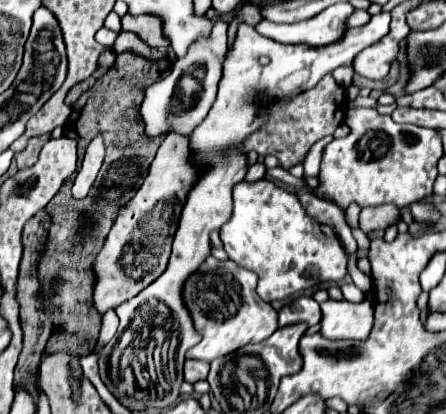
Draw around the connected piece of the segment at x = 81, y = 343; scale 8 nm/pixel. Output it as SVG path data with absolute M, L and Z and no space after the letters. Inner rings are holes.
M133 52L117 54L115 66L73 104L73 116L77 116L75 132L79 136L79 162L85 154L87 144L95 136L103 136L107 156L95 178L93 188L83 200L75 200L71 196L73 178L69 178L69 182L63 184L61 192L57 192L57 196L47 204L47 212L51 214L51 228L47 250L39 262L39 280L43 288L43 298L53 298L51 302L59 308L55 320L63 322L65 328L63 332L53 334L49 338L47 346L51 352L87 354L89 348L93 350L93 346L97 344L101 330L101 314L97 314L93 306L93 262L97 252L101 250L101 240L107 238L109 228L117 218L119 208L127 204L141 186L141 180L147 176L155 152L165 138L147 136L145 124L139 114L139 106L145 96L143 90L155 80L155 74L145 66L165 66L165 62L137 58ZM119 60L123 60L123 66L119 66Z

